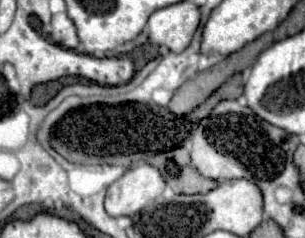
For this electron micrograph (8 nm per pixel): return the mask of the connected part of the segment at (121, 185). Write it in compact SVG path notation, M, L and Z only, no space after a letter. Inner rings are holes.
M133 166L109 186L105 196L105 210L109 216L133 216L143 206L159 198L165 186L165 178L161 178L161 172L155 166Z

